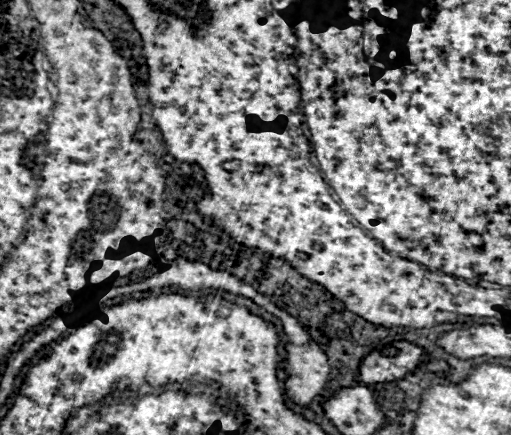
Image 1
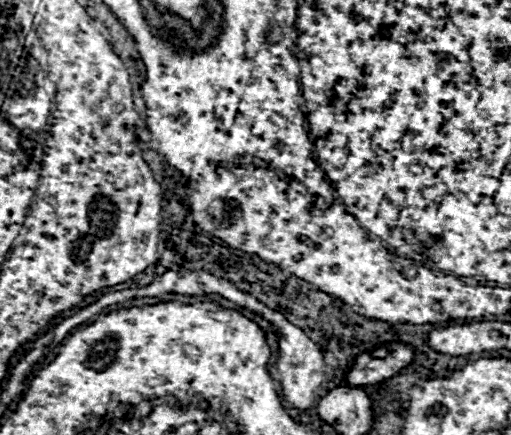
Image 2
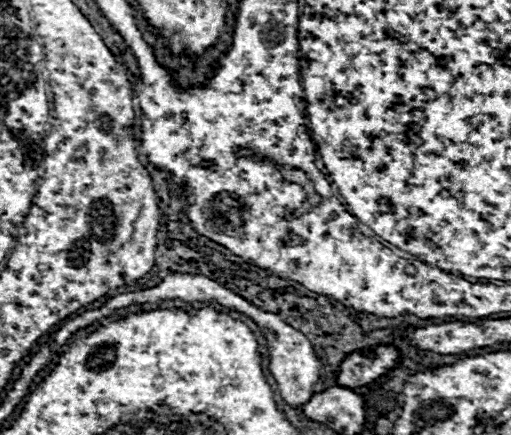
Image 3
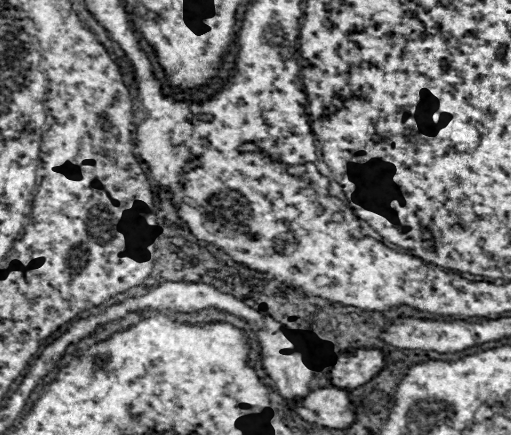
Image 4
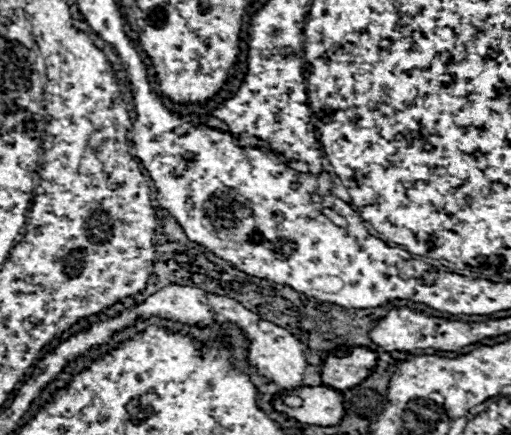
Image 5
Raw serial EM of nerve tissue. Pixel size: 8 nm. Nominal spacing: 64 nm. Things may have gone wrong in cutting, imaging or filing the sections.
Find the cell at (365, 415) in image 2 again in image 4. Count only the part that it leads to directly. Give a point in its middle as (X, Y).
(330, 407)

